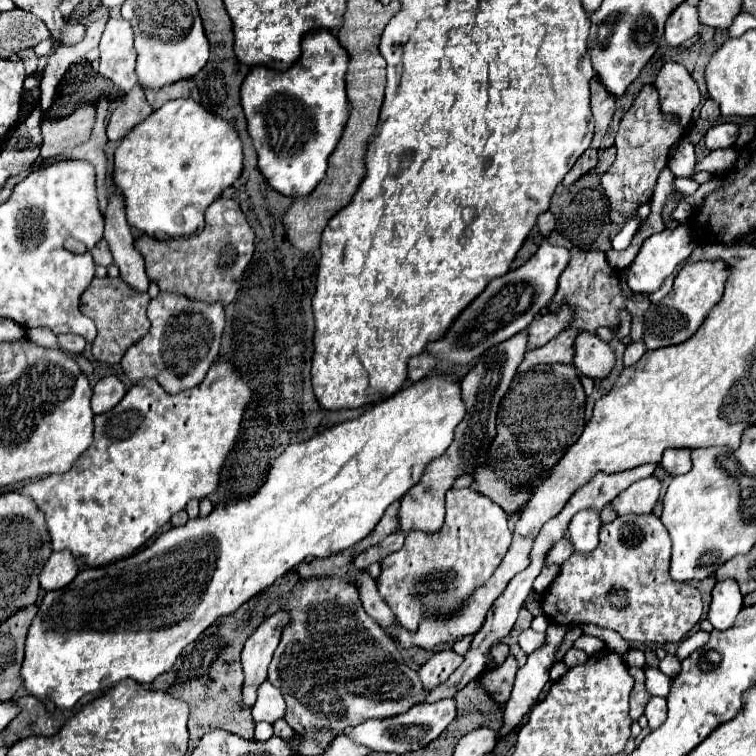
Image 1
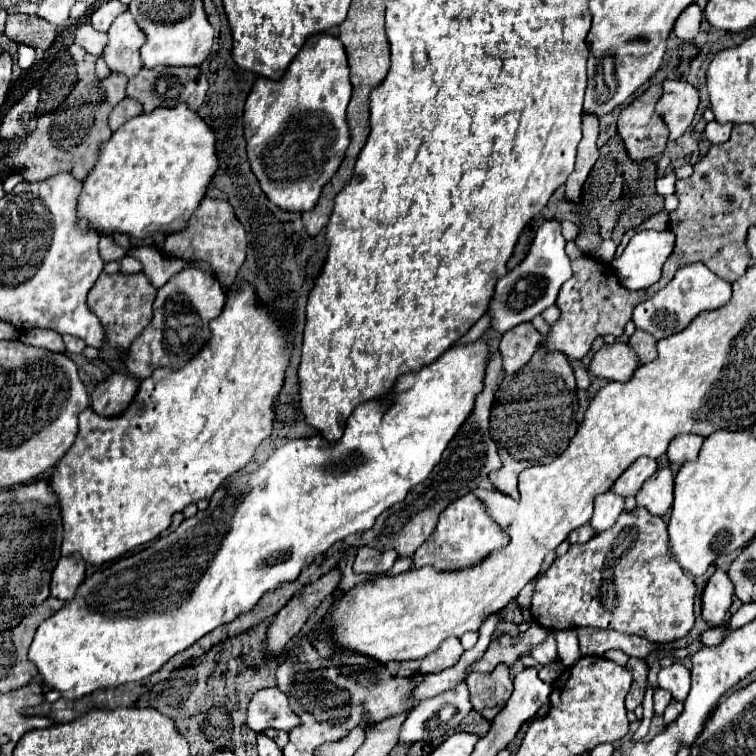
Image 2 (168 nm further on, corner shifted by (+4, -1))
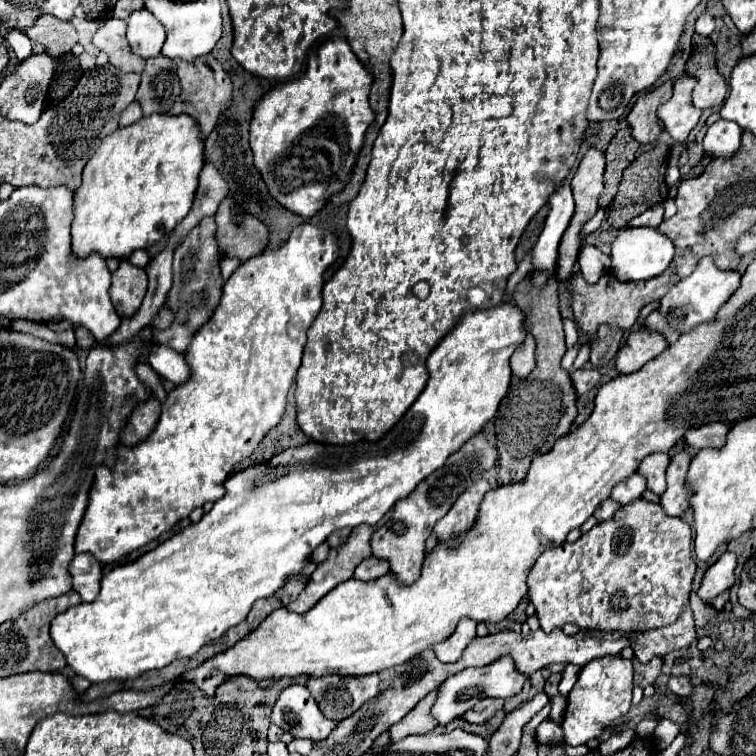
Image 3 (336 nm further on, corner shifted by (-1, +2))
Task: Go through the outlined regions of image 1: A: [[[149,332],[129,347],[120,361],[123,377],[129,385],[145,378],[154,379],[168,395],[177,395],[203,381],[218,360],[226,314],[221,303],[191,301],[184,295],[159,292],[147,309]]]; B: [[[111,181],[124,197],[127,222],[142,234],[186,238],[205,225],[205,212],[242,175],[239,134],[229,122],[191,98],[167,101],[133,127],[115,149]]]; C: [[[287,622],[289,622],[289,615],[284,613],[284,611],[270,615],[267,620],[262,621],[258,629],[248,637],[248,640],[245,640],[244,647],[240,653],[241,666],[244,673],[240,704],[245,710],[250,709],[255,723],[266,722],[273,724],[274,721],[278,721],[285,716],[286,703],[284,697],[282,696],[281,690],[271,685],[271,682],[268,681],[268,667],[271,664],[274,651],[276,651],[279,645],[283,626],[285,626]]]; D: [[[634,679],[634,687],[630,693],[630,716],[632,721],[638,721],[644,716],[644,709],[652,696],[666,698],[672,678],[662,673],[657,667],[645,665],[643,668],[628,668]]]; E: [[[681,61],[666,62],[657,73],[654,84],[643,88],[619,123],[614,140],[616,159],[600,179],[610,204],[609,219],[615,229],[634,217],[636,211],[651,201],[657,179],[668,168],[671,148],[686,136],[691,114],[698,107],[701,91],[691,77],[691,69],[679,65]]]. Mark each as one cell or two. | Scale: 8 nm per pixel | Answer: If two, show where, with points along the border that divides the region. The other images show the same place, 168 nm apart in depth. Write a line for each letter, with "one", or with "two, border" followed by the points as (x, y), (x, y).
A: one
B: one
C: two, border (267, 680), (257, 688), (251, 709)
D: two, border (642, 668), (645, 688), (651, 696)
E: two, border (654, 84), (659, 108), (665, 113), (672, 113), (686, 127)

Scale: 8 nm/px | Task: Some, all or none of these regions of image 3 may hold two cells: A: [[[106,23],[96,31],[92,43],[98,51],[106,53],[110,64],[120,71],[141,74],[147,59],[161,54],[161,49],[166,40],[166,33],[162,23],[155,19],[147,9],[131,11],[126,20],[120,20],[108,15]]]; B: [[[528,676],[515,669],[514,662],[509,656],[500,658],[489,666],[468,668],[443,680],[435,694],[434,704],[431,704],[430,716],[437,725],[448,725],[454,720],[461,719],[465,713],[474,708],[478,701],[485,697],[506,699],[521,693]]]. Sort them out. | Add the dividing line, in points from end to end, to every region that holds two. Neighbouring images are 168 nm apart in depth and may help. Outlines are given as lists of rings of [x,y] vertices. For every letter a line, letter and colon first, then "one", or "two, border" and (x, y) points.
A: two, border (125, 20), (126, 42), (133, 52), (145, 60)
B: one

